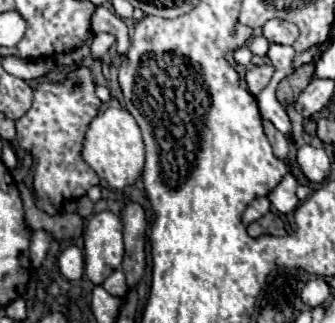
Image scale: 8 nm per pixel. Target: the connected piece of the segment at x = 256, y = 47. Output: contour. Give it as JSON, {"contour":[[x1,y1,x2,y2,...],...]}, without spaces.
{"contour":[[254,36,252,42,248,44,248,48,250,48,250,52,256,54,256,56,266,56,268,44,270,44,270,42,268,42,264,36]]}

